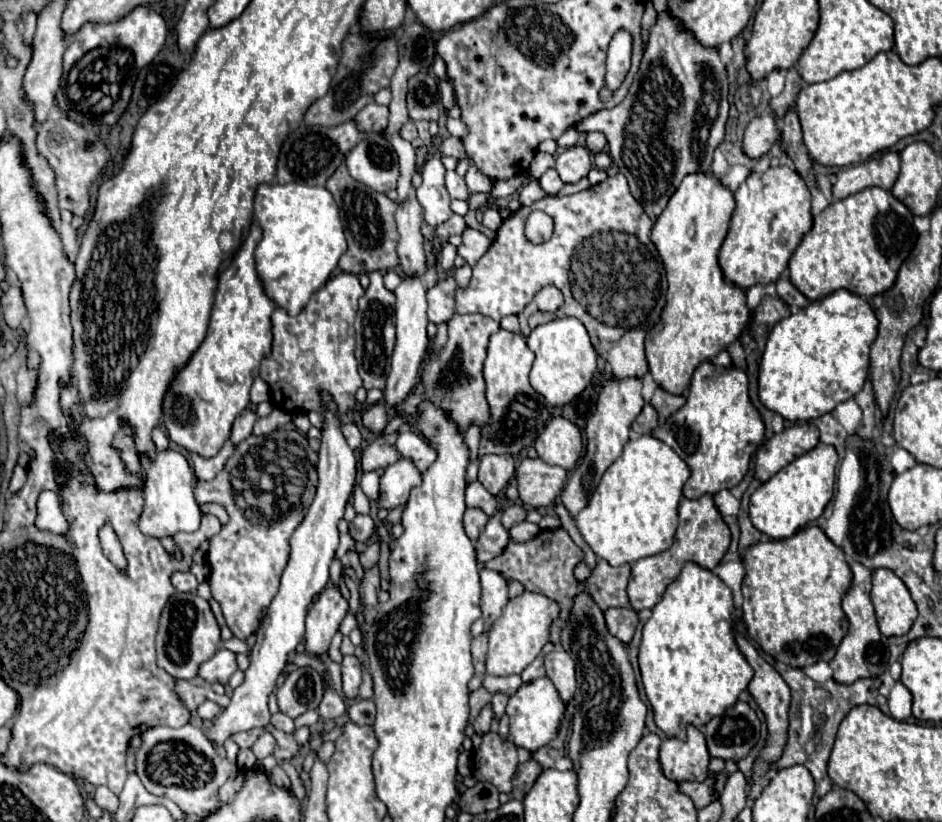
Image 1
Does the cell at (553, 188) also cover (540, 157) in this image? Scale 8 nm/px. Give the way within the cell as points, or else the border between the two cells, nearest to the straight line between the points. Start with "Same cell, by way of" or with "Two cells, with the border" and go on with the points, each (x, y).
Two cells, with the border (538, 179), (541, 178), (541, 176), (543, 176), (543, 174), (547, 170), (549, 170), (549, 168), (555, 167)

